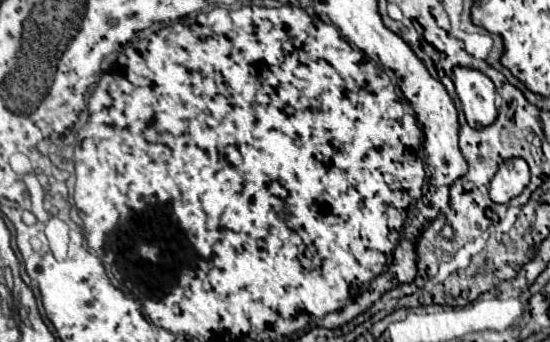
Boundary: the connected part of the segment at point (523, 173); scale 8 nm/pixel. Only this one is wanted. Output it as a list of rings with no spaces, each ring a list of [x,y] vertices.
[[[511,158],[503,162],[491,180],[489,198],[497,204],[507,204],[511,198],[519,196],[529,184],[529,166],[521,158]]]

